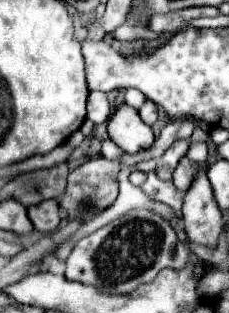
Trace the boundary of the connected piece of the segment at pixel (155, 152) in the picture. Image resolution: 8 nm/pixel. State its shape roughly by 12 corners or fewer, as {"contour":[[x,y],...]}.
{"contour":[[172,121],[150,149],[124,155],[124,163],[160,157],[174,141],[190,139],[196,127],[210,131],[206,121]]}

